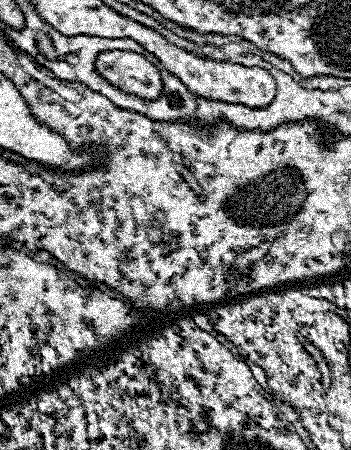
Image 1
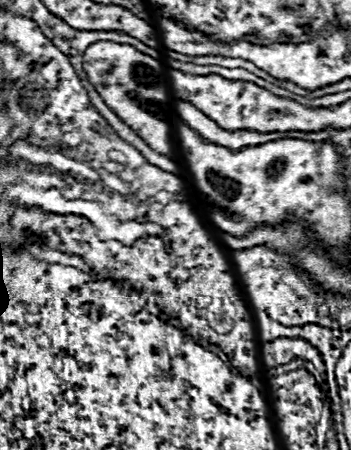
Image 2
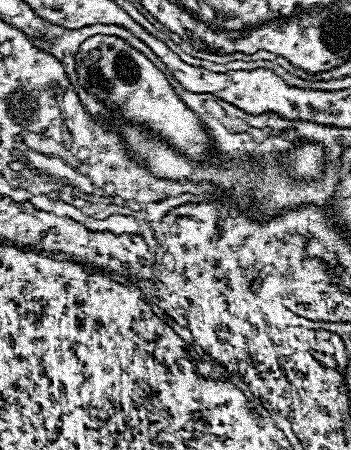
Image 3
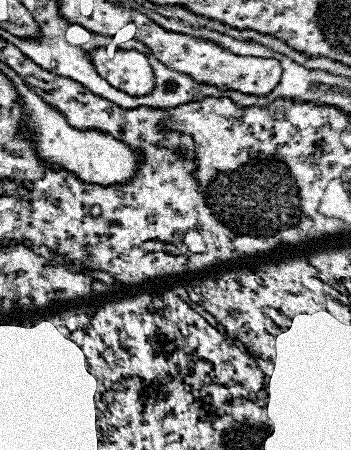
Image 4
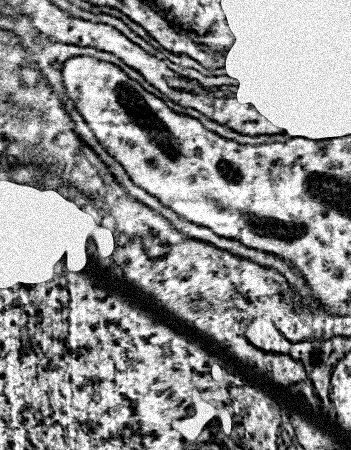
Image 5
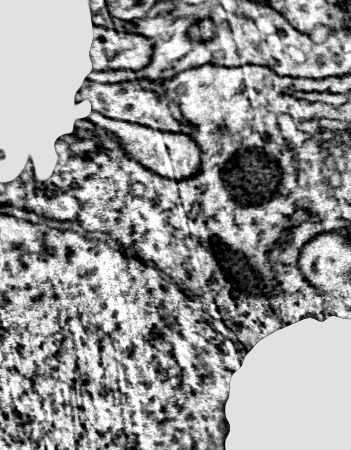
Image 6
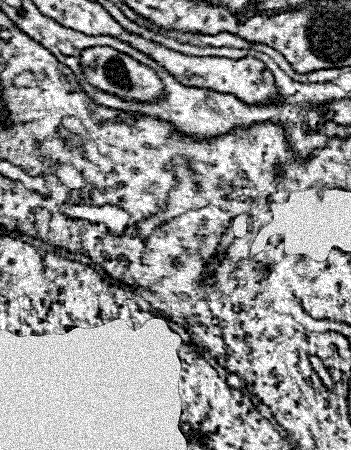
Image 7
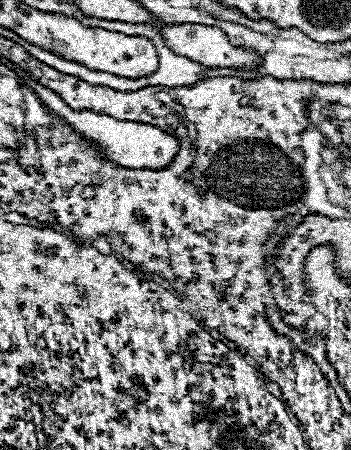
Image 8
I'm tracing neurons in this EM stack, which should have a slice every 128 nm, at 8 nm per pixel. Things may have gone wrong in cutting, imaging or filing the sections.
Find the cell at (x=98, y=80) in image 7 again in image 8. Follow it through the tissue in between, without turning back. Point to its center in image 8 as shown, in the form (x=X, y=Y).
(x=132, y=57)

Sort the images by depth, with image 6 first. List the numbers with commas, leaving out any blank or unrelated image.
6, 8, 4, 1, 7, 3, 2, 5

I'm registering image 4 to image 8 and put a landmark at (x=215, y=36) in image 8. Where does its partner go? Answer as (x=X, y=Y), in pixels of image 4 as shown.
(x=215, y=46)

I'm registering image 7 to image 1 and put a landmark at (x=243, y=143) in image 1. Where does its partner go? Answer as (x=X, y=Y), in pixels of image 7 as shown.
(x=242, y=122)

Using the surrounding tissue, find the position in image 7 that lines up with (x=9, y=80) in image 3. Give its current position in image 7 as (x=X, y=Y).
(x=12, y=74)

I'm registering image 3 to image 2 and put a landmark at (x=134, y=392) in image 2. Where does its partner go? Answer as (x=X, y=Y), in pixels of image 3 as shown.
(x=110, y=393)

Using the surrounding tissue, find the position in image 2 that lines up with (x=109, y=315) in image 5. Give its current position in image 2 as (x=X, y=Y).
(x=109, y=331)

